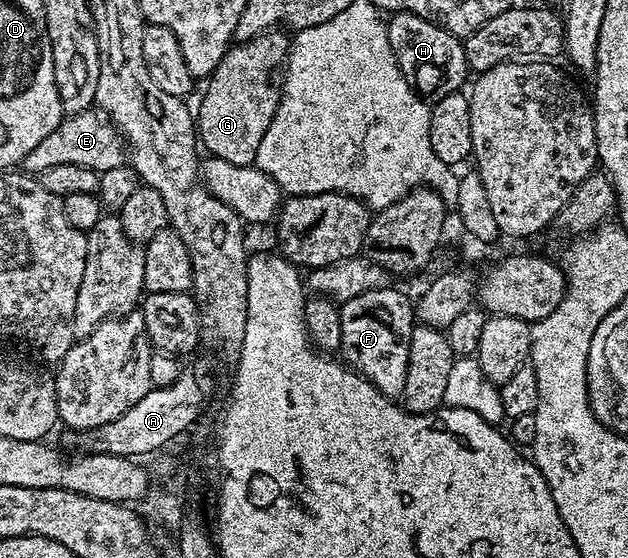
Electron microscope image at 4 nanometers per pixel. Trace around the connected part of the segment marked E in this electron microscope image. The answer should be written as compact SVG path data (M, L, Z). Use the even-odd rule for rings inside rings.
M90 110L61 119L59 126L55 126L55 130L51 130L51 134L47 134L47 138L43 138L43 142L39 142L31 154L27 154L23 168L26 173L40 174L43 170L51 170L51 166L87 166L87 170L100 174L115 170L115 166L126 163L126 160L127 145L116 124L108 115Z

